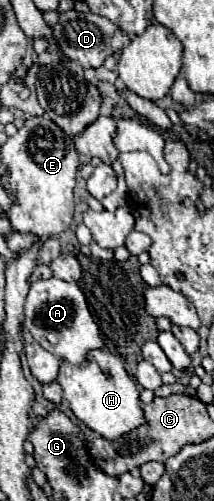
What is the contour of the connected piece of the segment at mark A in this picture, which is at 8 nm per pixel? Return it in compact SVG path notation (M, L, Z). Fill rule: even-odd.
M50 277L30 285L24 305L24 327L46 351L70 363L84 363L88 351L104 347L104 339L88 309L82 289L76 283L66 283L62 279Z

